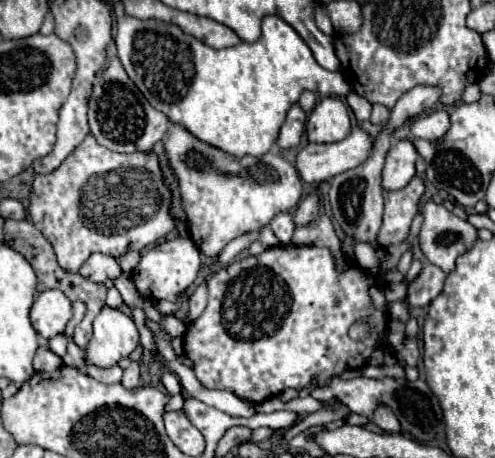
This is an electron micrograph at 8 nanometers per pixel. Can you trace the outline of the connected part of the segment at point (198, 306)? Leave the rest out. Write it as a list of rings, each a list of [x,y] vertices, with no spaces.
[[[198,286],[192,296],[190,296],[190,308],[188,308],[188,314],[184,318],[184,324],[192,324],[196,322],[196,318],[200,318],[200,314],[204,312],[206,308],[206,302],[208,302],[208,292],[206,292],[206,286]]]

